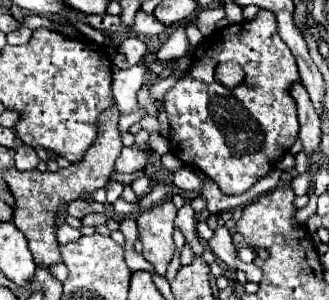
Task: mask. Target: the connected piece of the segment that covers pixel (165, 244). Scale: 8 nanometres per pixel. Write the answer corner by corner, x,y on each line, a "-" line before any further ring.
164,201
154,205
152,209
146,209
138,215
138,233
144,243
144,259
152,263
154,273
164,275
168,263
172,261
174,255
174,239
172,239
172,229
174,229
174,219
176,219
176,207
172,201

